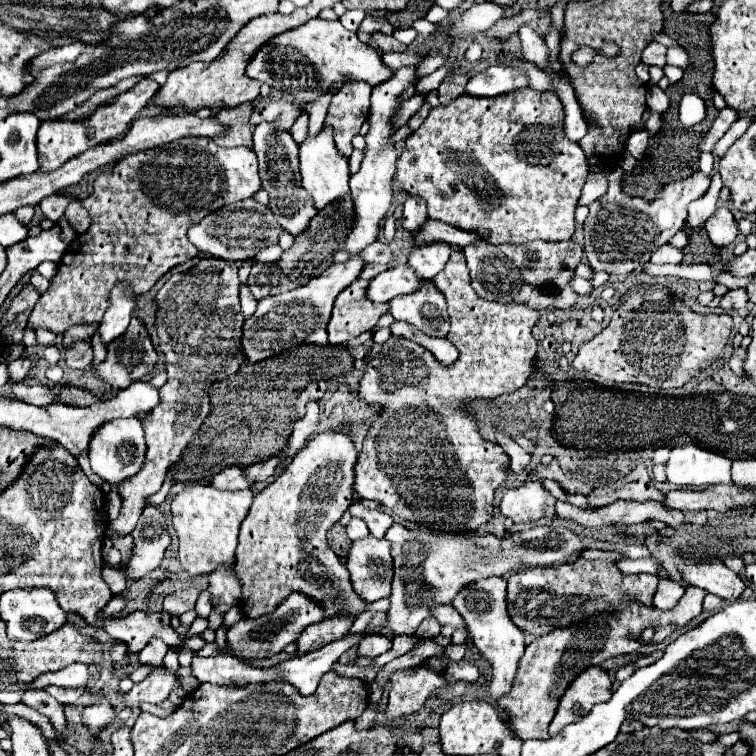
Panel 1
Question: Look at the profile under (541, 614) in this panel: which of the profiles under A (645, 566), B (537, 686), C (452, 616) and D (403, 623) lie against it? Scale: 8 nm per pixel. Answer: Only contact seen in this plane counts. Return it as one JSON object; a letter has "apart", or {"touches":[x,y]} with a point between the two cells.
{"A":{"touches":[634,573]},"B":{"touches":[593,616]},"C":"apart","D":{"touches":[518,570]}}

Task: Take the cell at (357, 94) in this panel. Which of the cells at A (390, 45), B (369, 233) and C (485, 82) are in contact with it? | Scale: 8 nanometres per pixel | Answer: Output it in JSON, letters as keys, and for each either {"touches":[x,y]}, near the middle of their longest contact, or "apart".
{"A":"apart","B":{"touches":[369,103]},"C":"apart"}

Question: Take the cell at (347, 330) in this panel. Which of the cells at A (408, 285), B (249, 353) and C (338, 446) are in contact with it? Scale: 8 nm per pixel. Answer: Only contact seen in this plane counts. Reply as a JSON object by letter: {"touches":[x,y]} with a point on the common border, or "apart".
{"A":{"touches":[372,300]},"B":{"touches":[332,308]},"C":"apart"}

